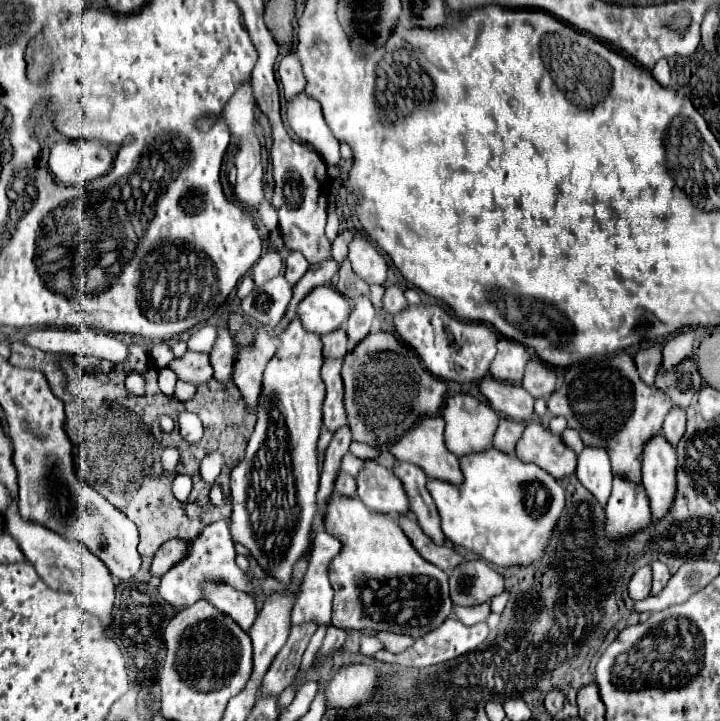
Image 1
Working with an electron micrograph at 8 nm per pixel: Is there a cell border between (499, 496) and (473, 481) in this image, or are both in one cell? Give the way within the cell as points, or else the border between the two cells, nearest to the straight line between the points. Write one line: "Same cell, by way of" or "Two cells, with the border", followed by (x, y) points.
Same cell, by way of (491, 476)

